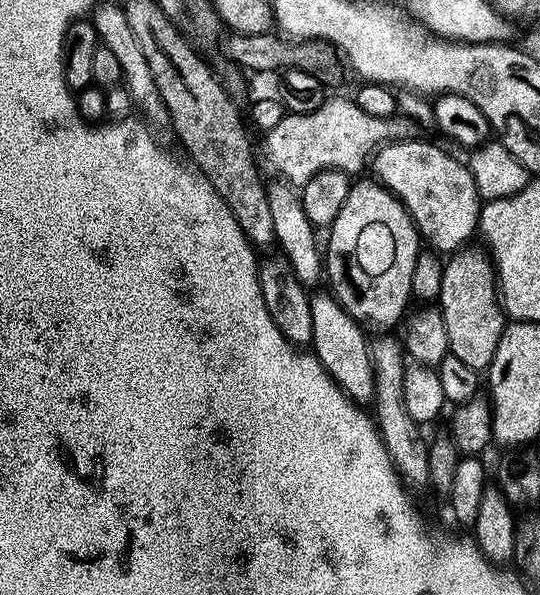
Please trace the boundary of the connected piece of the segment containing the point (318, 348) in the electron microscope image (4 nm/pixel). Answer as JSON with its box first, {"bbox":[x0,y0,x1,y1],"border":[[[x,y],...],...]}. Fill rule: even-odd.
{"bbox":[308,293,376,401],"border":[[[330,293],[316,296],[313,294],[309,298],[308,305],[312,326],[310,347],[316,360],[323,365],[331,379],[336,382],[336,386],[342,388],[349,399],[353,401],[371,400],[376,386],[372,372],[372,358],[368,352],[370,343],[367,338],[364,340],[365,332],[344,312],[340,303]]]}

